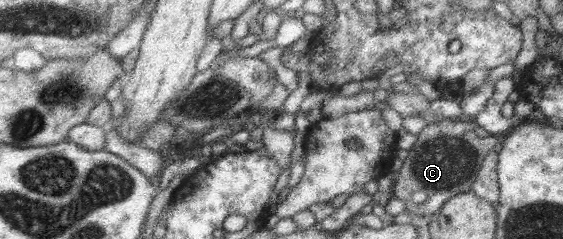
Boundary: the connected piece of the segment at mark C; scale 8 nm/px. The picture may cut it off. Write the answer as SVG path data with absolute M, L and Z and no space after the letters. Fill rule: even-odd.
M443 117L423 131L409 151L402 173L395 177L393 195L408 203L407 211L432 217L456 195L473 191L486 155L504 143L504 137L480 137L478 126L471 118Z

